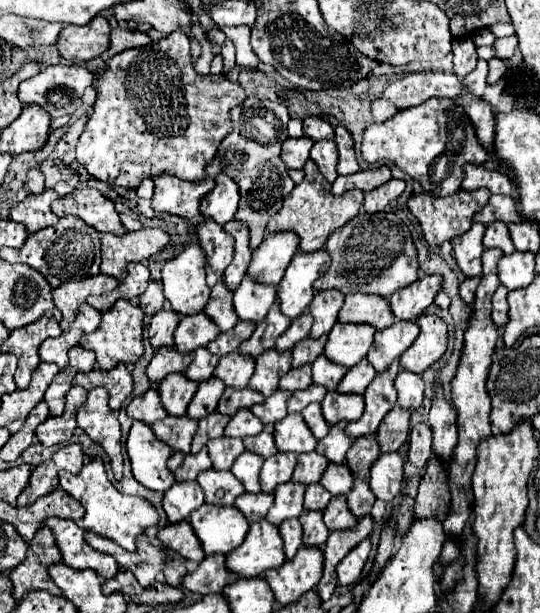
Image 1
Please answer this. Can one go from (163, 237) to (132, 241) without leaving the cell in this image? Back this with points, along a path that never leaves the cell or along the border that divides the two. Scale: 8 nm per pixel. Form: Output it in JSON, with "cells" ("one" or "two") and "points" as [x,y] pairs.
{"cells":"one","points":[[158,236]]}

